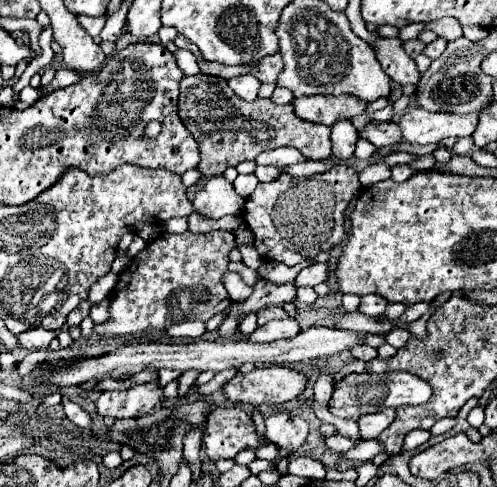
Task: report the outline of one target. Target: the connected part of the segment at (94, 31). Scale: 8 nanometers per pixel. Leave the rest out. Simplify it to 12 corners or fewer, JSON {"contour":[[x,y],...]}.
{"contour":[[76,16],[90,36],[98,36],[106,18]]}

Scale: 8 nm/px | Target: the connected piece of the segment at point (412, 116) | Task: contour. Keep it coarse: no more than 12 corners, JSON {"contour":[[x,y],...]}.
{"contour":[[410,108],[400,118],[404,142],[440,144],[470,136],[480,112],[440,114]]}

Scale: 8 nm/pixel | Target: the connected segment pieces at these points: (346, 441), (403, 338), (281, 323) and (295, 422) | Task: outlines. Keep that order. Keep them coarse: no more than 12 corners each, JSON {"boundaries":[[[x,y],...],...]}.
{"boundaries":[[[340,434],[326,438],[326,448],[342,454],[356,442]],[[396,328],[386,336],[394,348],[402,348],[410,338],[408,330]],[[294,318],[270,320],[256,328],[248,340],[274,342],[298,336]],[[278,412],[266,418],[266,438],[276,446],[300,448],[308,424]]]}

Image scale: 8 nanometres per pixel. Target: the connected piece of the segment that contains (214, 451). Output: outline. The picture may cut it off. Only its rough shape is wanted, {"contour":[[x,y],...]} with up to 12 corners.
{"contour":[[220,406],[206,420],[210,460],[234,458],[264,442],[240,406]]}

